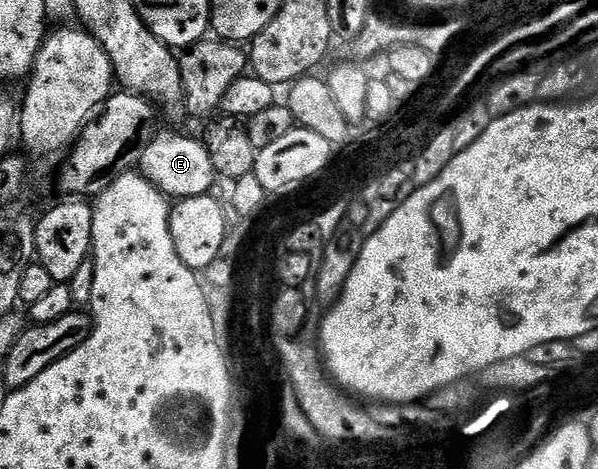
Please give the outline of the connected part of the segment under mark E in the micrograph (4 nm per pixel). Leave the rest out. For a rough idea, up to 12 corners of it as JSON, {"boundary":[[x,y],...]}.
{"boundary":[[160,129],[138,173],[171,200],[211,194],[207,142]]}

